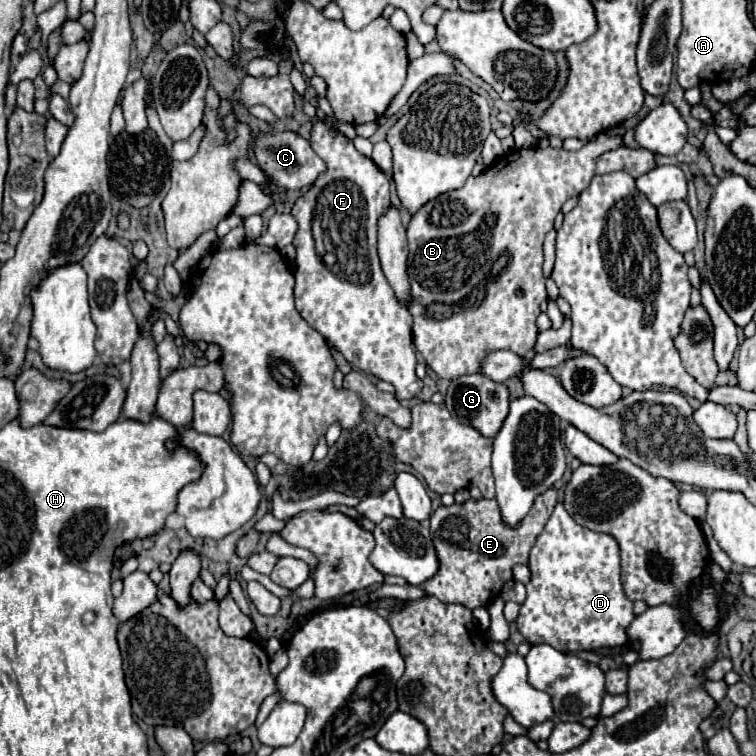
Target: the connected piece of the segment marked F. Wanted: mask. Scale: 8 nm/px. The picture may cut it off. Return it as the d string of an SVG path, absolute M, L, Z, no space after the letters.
M315 120L311 132L311 148L325 160L327 172L317 178L317 182L303 194L291 214L299 224L295 234L297 250L297 274L295 274L295 306L299 314L315 328L325 340L337 348L351 366L373 374L395 386L397 400L417 398L423 388L423 380L417 378L415 366L415 346L411 336L411 314L407 308L395 300L395 292L383 276L379 256L377 256L377 218L389 208L389 180L373 164L373 160L359 154L353 142L343 134L329 134L331 120Z

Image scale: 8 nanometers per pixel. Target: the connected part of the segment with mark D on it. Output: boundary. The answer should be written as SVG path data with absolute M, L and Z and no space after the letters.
M559 502L555 506L549 522L545 524L545 530L539 534L535 546L531 548L529 570L531 570L531 582L525 586L527 588L527 598L521 604L519 618L517 618L517 628L527 638L529 644L549 644L555 650L597 650L597 648L613 648L613 646L629 642L627 640L627 624L631 624L631 620L635 620L635 612L633 612L633 602L627 600L627 594L623 592L623 584L621 584L621 578L619 578L621 576L621 552L619 552L619 544L617 544L615 536L605 534L605 532L593 532L589 528L583 528L581 524L575 524L575 520L565 510L563 502Z

